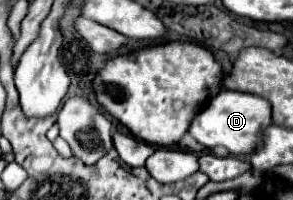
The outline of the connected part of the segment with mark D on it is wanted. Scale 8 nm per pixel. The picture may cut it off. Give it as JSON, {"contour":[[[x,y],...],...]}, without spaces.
{"contour":[[[225,89],[219,91],[219,95],[207,99],[207,103],[191,121],[189,133],[193,139],[197,139],[201,145],[209,149],[223,145],[229,149],[231,155],[249,155],[259,147],[261,131],[267,125],[271,125],[271,105],[263,97]]]}

